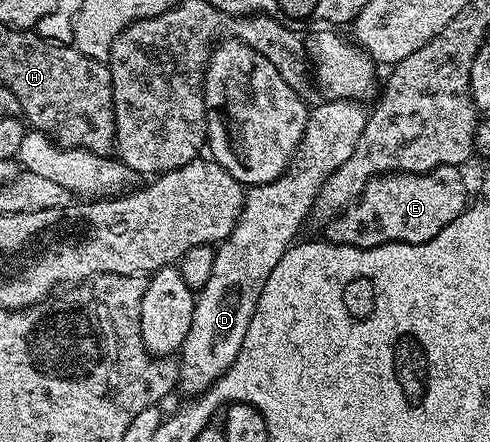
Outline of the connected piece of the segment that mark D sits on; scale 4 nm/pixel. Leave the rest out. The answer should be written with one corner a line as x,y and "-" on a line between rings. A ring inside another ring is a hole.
330,99
327,102
311,108
305,133
285,172
272,183
251,185
245,190
238,222
234,224
226,240
214,250
216,263
212,263
212,276
209,277
208,283
204,283
202,289
197,290
192,311
192,327
188,327
188,339
184,339
180,356
177,358
177,388
190,393
186,395
197,395
211,389
226,374
226,366
236,363
236,355
240,355
240,347
244,343
244,335
248,335
248,323
252,323
260,291
264,291
264,283
272,267
276,267
276,263
280,263
280,259
289,251
290,246
295,244
299,236
298,228
313,212
320,188
355,151
356,143
364,131
367,110
359,102
337,99
-
250,269
258,269
258,277
250,277

